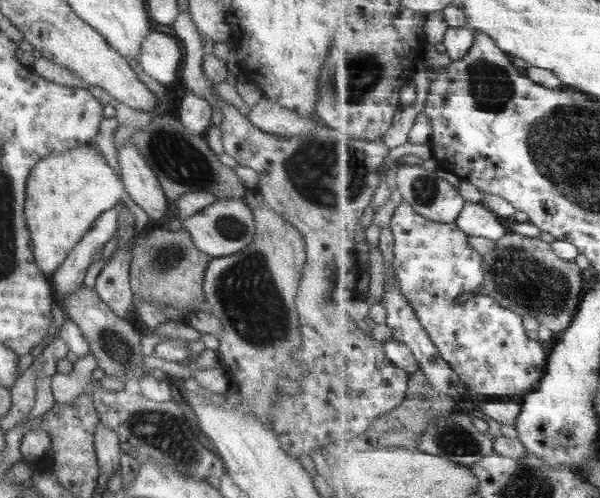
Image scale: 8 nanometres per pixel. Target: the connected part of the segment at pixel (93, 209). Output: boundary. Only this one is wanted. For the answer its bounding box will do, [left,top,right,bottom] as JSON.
[23,144,149,275]

